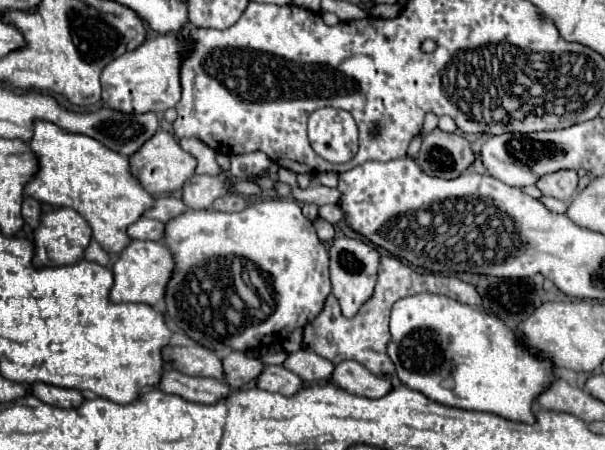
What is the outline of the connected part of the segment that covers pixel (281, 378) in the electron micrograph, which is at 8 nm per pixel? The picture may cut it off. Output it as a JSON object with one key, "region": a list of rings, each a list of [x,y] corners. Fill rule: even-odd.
{"region":[[[264,365],[262,373],[256,377],[256,387],[282,395],[294,395],[302,387],[302,381],[298,375],[280,365]]]}

